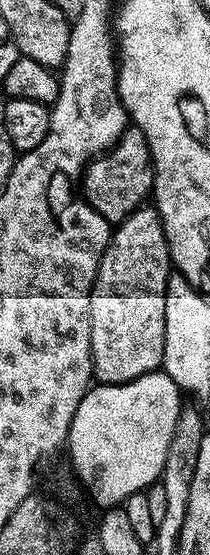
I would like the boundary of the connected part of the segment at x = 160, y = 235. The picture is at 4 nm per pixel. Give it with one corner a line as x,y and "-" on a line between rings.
156,207
136,208
112,229
91,294
93,375
102,384
125,384
161,368
165,295
171,275
169,243

